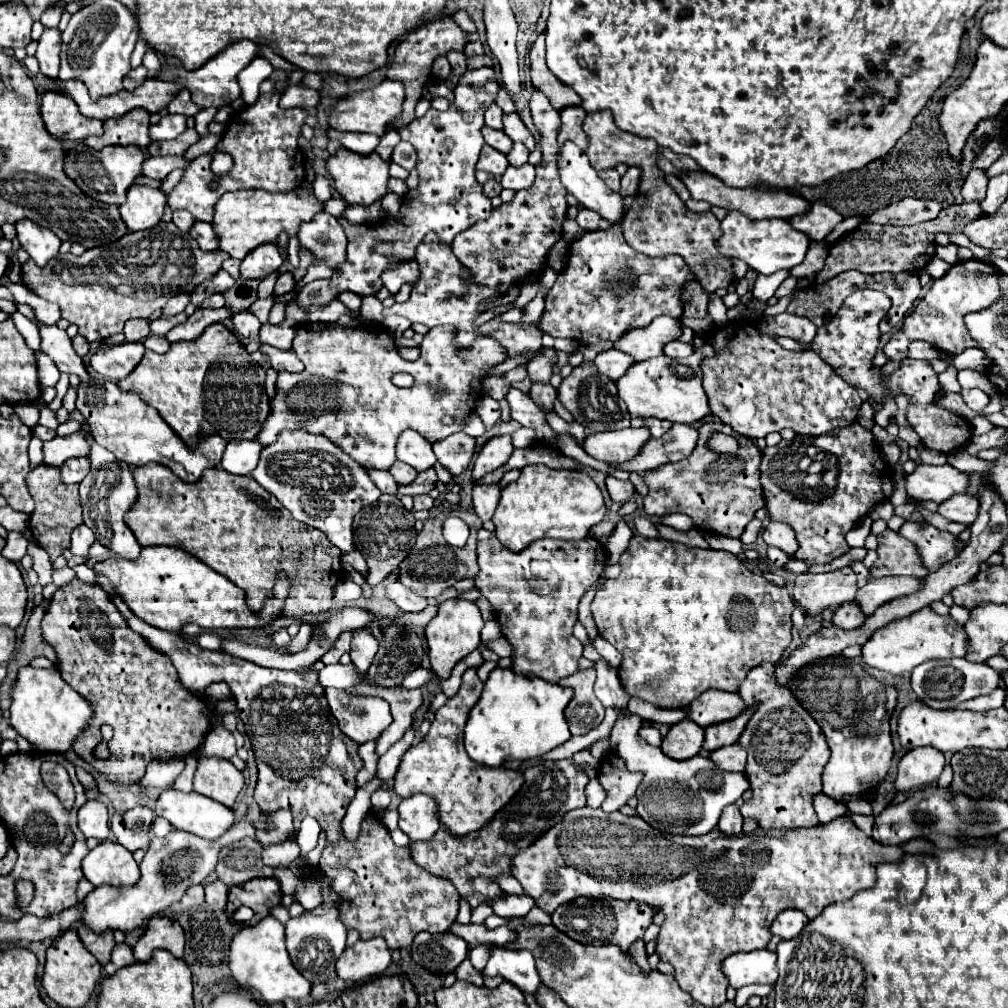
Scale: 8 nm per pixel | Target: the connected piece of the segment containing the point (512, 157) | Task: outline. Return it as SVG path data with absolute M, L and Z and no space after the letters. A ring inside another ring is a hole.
M514 143L512 149L508 151L508 161L514 167L520 167L520 165L528 163L528 149L522 143Z

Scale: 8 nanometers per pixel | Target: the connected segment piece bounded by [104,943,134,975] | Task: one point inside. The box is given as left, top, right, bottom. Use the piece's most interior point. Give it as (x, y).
(122, 955)

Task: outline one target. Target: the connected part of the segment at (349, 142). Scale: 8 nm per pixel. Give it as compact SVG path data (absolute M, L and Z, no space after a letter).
M328 129L328 139L330 141L340 141L342 147L346 147L348 151L354 151L358 155L370 155L376 151L380 137L376 135L368 135L368 133L340 133L340 131L330 131Z

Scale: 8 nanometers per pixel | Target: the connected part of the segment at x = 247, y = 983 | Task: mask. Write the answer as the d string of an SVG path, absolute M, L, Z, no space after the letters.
M272 915L264 917L252 927L240 929L230 943L230 971L240 987L256 989L266 1003L282 1003L284 999L304 999L312 985L292 967L284 947L284 925Z

